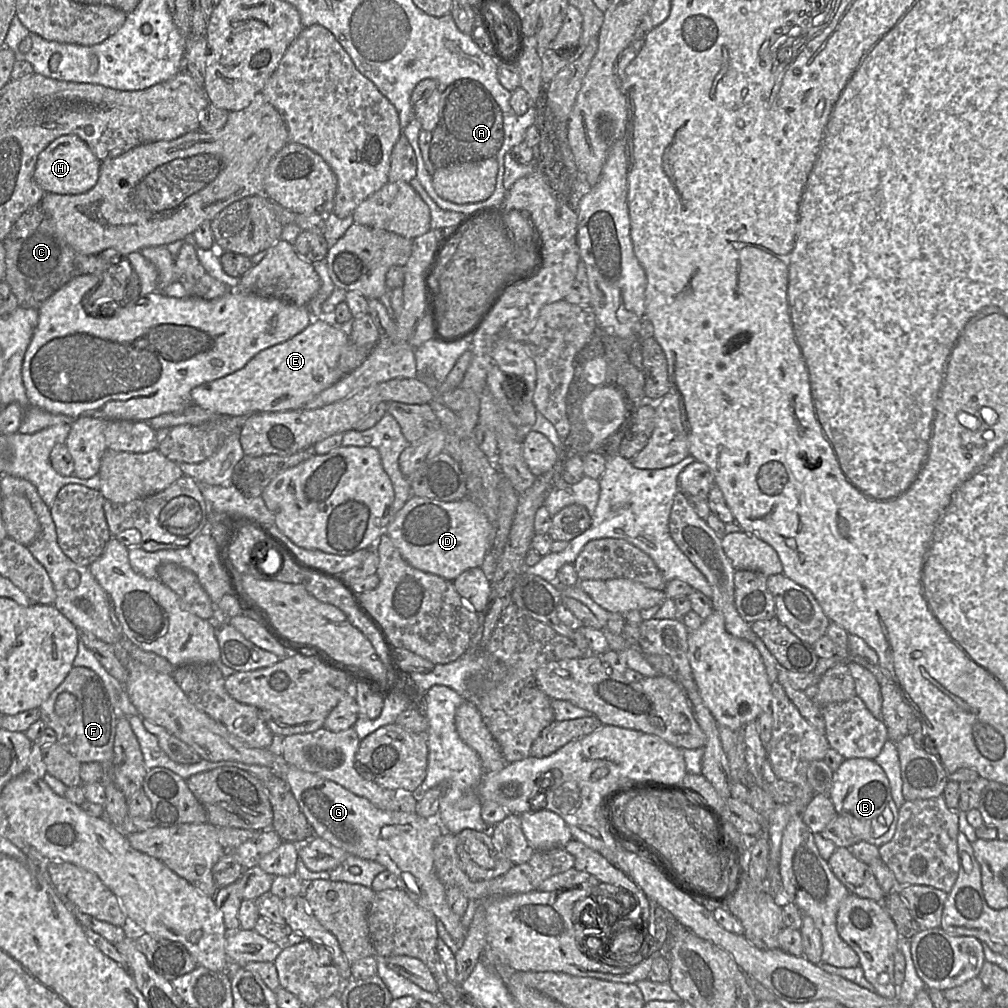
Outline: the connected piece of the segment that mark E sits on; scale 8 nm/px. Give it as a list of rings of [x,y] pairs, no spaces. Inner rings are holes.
[[[321,313],[310,325],[289,340],[257,353],[243,368],[217,380],[196,386],[191,391],[195,405],[213,413],[229,416],[249,416],[255,413],[282,412],[302,409],[303,406],[323,390],[337,383],[343,376],[339,359],[349,344],[346,327],[336,325]]]

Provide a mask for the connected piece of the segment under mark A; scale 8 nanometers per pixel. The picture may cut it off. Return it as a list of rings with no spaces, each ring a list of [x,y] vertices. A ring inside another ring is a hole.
[[[459,79],[440,88],[439,121],[432,131],[429,149],[432,164],[442,168],[495,157],[504,142],[504,114],[491,93],[474,79]]]

